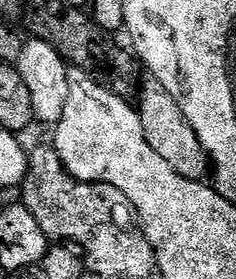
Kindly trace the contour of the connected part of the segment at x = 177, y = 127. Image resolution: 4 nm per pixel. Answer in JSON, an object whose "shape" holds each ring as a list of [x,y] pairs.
{"shape":[[[146,76],[139,85],[139,96],[135,101],[135,108],[141,115],[143,135],[152,149],[167,162],[174,171],[179,171],[183,179],[205,181],[211,173],[211,162],[205,148],[199,143],[191,123],[183,115],[179,103],[167,92],[167,87],[159,83],[159,79]]]}

